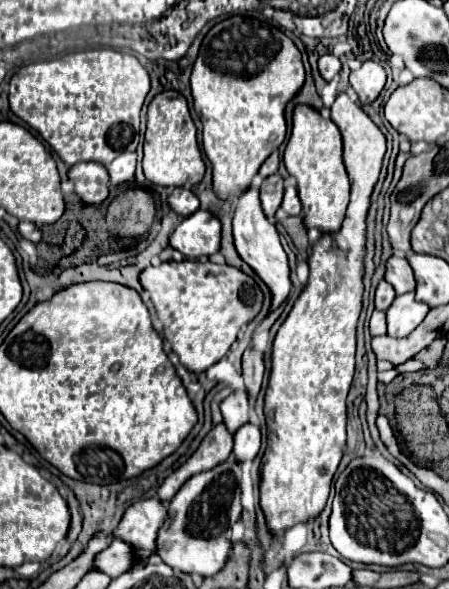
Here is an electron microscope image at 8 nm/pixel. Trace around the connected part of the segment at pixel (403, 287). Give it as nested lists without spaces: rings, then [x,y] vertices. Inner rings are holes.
[[[391,255],[391,257],[387,259],[387,265],[385,265],[385,279],[393,285],[393,289],[395,289],[397,295],[415,289],[413,269],[411,269],[407,257]]]

